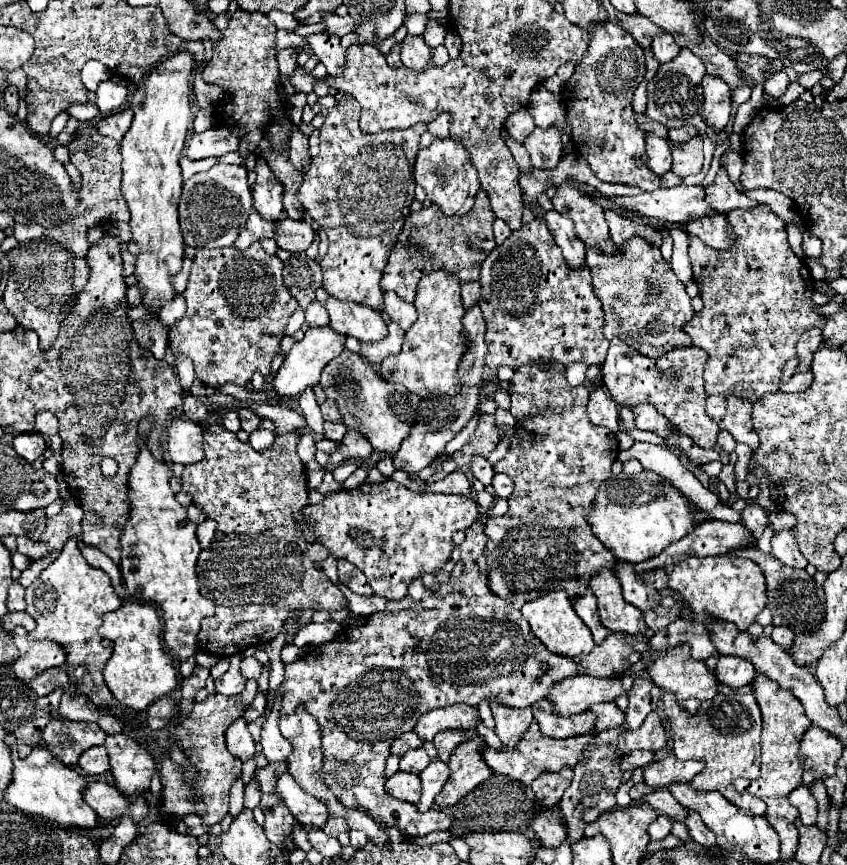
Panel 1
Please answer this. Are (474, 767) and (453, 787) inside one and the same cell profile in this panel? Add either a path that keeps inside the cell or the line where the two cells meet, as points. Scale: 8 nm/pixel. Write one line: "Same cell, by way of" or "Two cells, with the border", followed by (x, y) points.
Same cell, by way of (461, 774)

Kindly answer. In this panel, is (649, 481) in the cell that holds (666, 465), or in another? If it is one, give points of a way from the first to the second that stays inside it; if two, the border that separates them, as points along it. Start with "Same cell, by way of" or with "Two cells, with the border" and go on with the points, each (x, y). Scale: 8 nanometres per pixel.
Two cells, with the border (645, 469), (665, 477), (668, 482), (671, 482), (682, 494), (685, 494), (694, 502), (695, 508)

